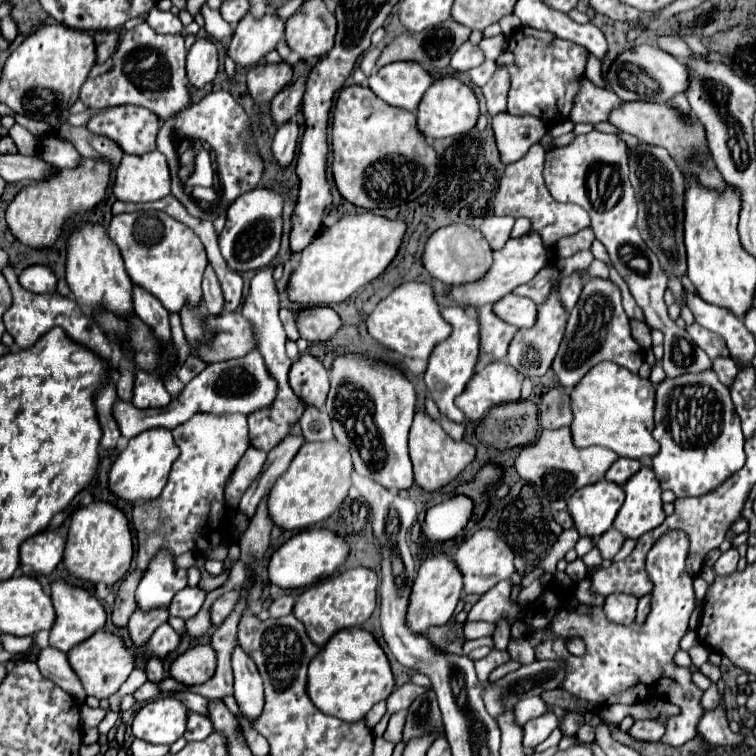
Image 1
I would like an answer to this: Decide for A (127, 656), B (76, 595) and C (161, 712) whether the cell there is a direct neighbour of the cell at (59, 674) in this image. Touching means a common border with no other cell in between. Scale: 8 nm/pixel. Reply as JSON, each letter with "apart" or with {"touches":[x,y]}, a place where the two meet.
{"A":{"touches":[76,675]},"B":{"touches":[58,650]},"C":"apart"}

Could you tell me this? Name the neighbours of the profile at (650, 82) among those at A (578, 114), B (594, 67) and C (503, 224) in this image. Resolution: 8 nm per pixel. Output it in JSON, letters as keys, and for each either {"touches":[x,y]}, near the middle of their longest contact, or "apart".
{"A":{"touches":[616,94]},"B":{"touches":[606,82]},"C":"apart"}

